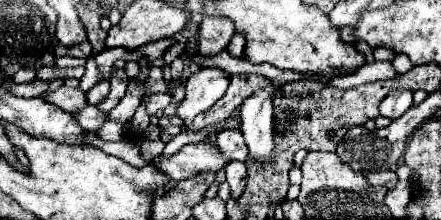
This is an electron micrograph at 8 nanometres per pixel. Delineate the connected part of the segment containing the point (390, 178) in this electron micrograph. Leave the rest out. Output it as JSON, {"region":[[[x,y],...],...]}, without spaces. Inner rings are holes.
{"region":[[[381,170],[381,172],[367,172],[367,184],[371,186],[385,186],[385,188],[395,188],[397,186],[397,174],[391,170]]]}

